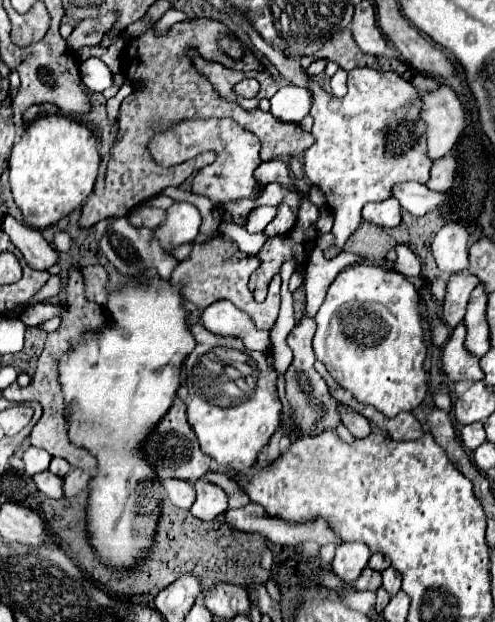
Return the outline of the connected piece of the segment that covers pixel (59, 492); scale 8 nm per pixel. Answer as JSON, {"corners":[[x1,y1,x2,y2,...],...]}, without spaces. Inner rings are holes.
{"corners":[[49,470,35,474,33,480,35,480,39,492,43,492,45,496,49,496,49,498,63,498,65,496,63,494,63,478,53,476]]}

